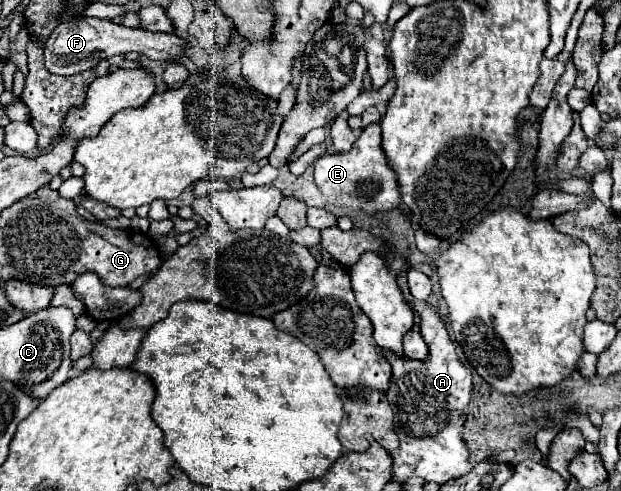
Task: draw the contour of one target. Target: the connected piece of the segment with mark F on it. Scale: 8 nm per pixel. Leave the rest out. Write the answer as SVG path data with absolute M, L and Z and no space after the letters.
M74 18L68 22L62 22L54 28L50 38L46 40L44 48L44 64L48 72L60 74L60 76L72 76L78 72L86 72L94 68L100 60L126 54L126 52L138 52L152 60L178 60L184 56L184 42L174 34L162 34L162 32L148 32L142 28L126 28L120 24L114 24L110 20L100 18Z

